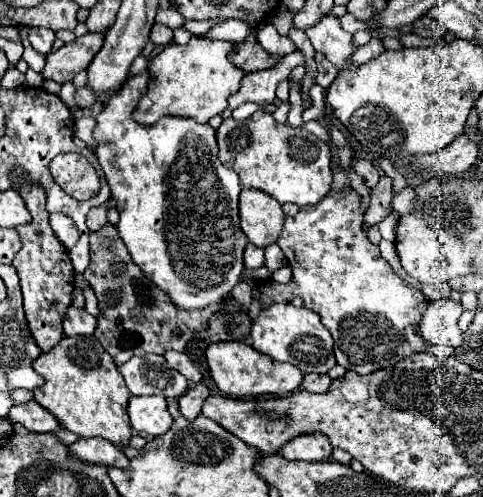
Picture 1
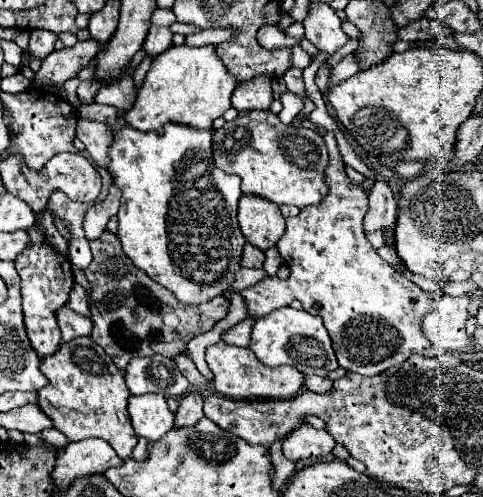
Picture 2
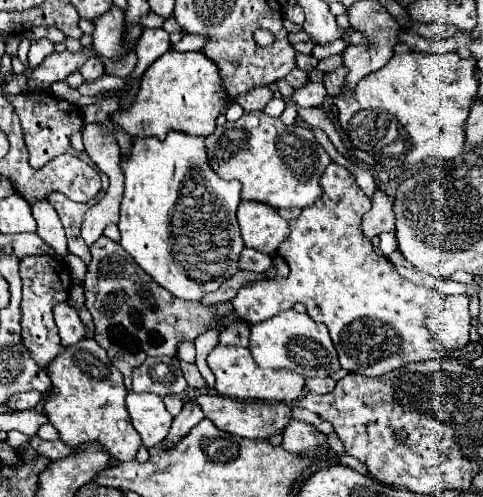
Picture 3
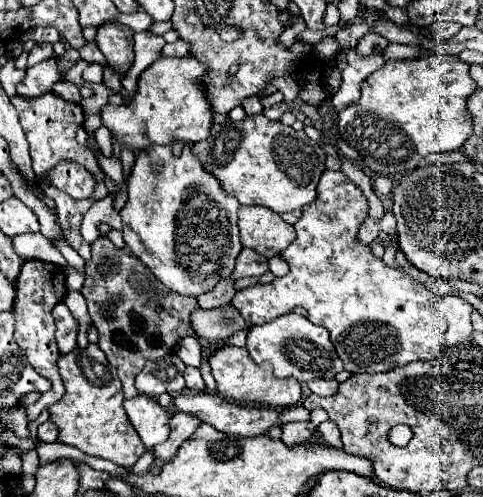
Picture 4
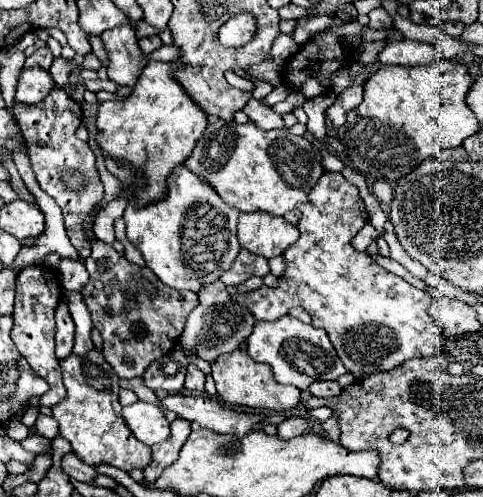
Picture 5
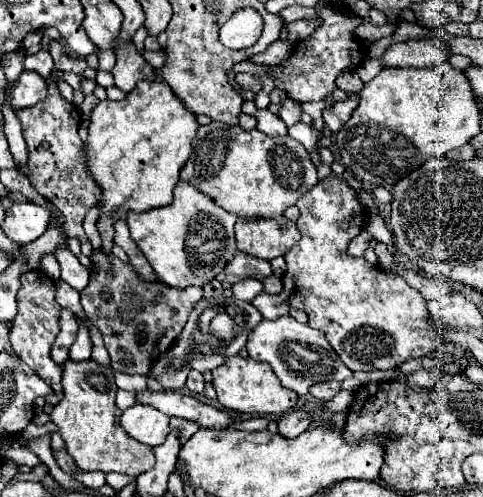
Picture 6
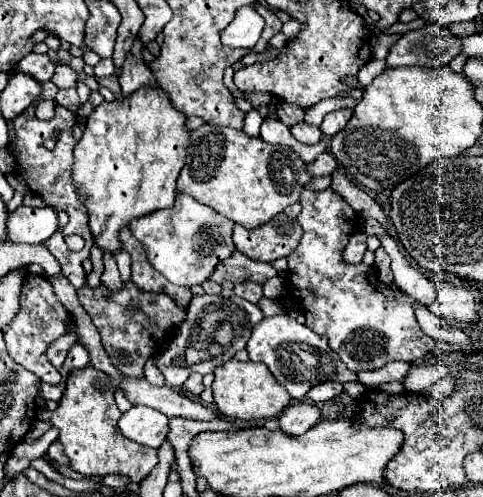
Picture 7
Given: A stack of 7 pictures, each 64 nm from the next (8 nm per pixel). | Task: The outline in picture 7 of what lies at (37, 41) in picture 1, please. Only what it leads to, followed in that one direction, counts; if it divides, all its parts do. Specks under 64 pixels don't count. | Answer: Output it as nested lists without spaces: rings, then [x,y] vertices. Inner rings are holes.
[[[32,52],[32,54],[24,56],[24,60],[18,62],[16,72],[32,76],[36,82],[46,82],[54,74],[54,64],[50,62],[48,54],[34,54]]]

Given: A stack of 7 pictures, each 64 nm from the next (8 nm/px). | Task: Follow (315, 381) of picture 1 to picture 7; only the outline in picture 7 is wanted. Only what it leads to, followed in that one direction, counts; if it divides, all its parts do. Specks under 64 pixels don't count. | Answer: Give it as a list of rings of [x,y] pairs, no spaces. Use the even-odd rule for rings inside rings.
[[[324,382],[324,384],[318,384],[314,386],[310,392],[308,392],[308,400],[312,402],[328,402],[328,400],[334,400],[338,394],[342,394],[342,384],[340,382]]]

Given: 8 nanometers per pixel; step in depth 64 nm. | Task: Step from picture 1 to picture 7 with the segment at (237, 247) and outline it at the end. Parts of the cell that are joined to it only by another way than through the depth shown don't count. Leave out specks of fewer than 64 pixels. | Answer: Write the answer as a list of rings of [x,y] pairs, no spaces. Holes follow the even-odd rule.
[[[188,194],[176,196],[176,204],[170,210],[156,210],[144,218],[134,220],[132,234],[144,244],[150,264],[172,284],[194,286],[208,280],[216,264],[230,258],[234,252],[232,228],[234,222],[220,216],[216,210],[196,202]]]

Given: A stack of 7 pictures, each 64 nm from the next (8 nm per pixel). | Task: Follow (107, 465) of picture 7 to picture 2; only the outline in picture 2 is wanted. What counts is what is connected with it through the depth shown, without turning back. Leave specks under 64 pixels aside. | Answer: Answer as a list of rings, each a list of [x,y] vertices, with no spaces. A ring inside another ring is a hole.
[[[90,336],[62,344],[56,354],[40,362],[40,370],[50,384],[38,392],[38,406],[52,420],[54,428],[68,438],[68,442],[102,438],[122,460],[132,456],[138,436],[126,412],[126,400],[130,392],[124,382],[124,374]]]

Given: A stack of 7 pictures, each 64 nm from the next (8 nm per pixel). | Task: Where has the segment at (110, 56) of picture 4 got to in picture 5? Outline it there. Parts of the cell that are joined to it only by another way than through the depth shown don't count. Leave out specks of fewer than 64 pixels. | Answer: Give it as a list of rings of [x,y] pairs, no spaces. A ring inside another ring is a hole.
[[[120,26],[102,34],[104,48],[110,58],[108,78],[118,86],[134,86],[148,60],[142,56],[134,28]]]

